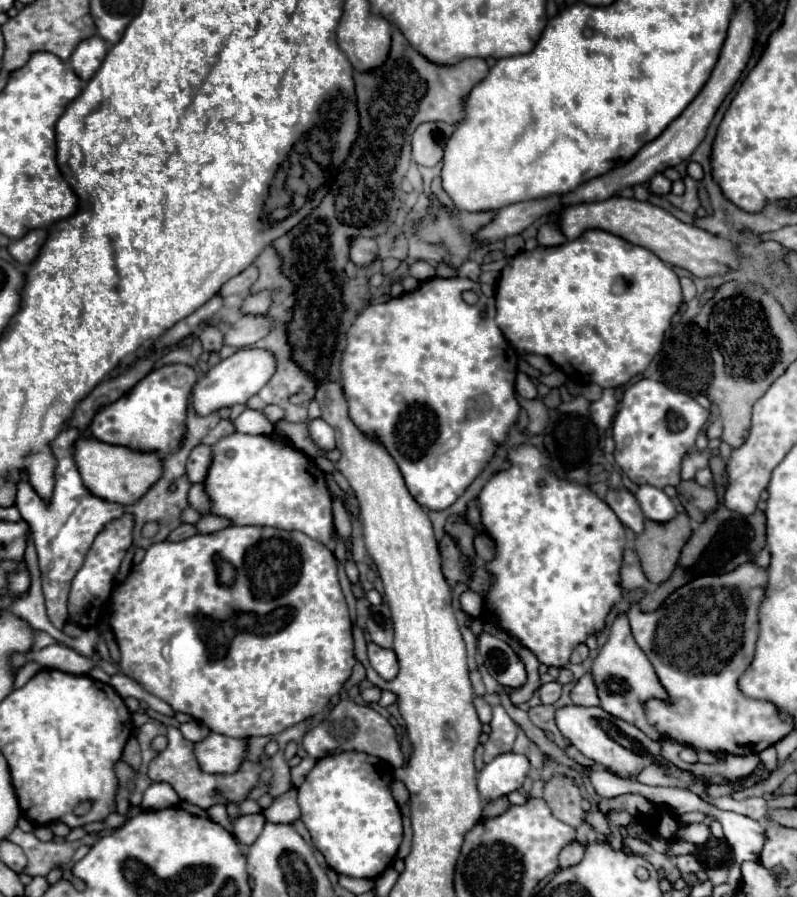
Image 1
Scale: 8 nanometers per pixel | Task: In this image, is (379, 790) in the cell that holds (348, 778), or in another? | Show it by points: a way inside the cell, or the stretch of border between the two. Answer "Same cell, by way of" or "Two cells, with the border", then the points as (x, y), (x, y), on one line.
Same cell, by way of (364, 785)

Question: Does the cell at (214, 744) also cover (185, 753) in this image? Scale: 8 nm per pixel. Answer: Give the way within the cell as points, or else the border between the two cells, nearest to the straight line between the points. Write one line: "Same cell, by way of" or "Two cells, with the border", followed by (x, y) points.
Two cells, with the border (195, 743), (197, 761), (199, 762), (199, 767), (205, 773), (235, 773), (245, 758)

